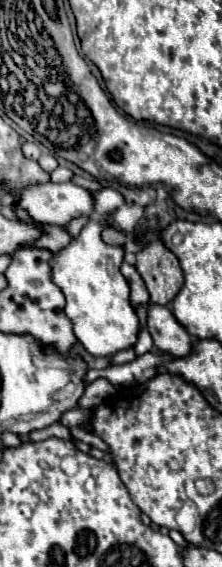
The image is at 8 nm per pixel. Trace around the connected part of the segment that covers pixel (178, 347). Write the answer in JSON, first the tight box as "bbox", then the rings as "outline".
{"bbox":[146,305,194,357],"outline":[[[150,305],[146,321],[148,321],[148,331],[154,339],[154,347],[158,351],[166,351],[166,353],[178,355],[178,357],[184,357],[190,353],[194,339],[178,323],[178,319],[172,315],[172,311],[168,307]]]}

